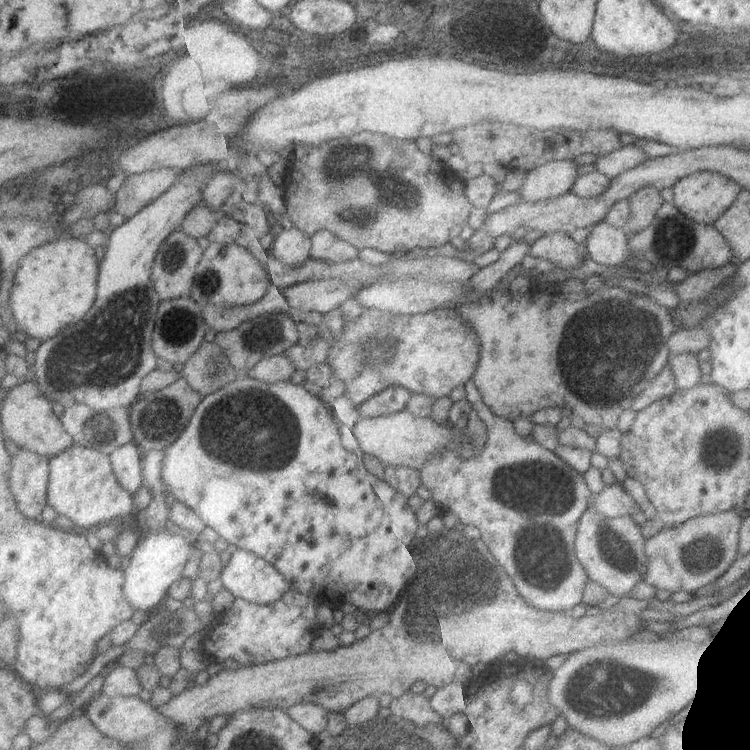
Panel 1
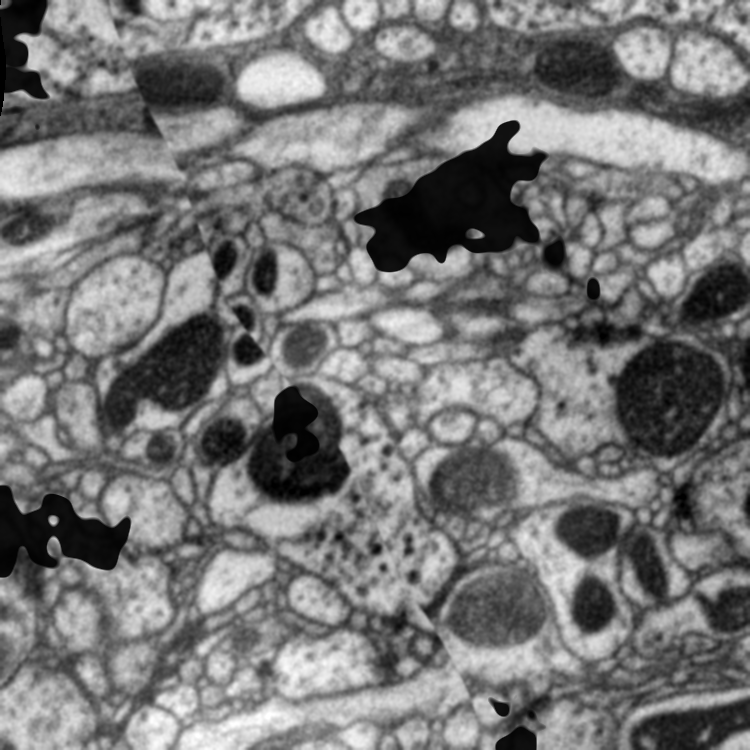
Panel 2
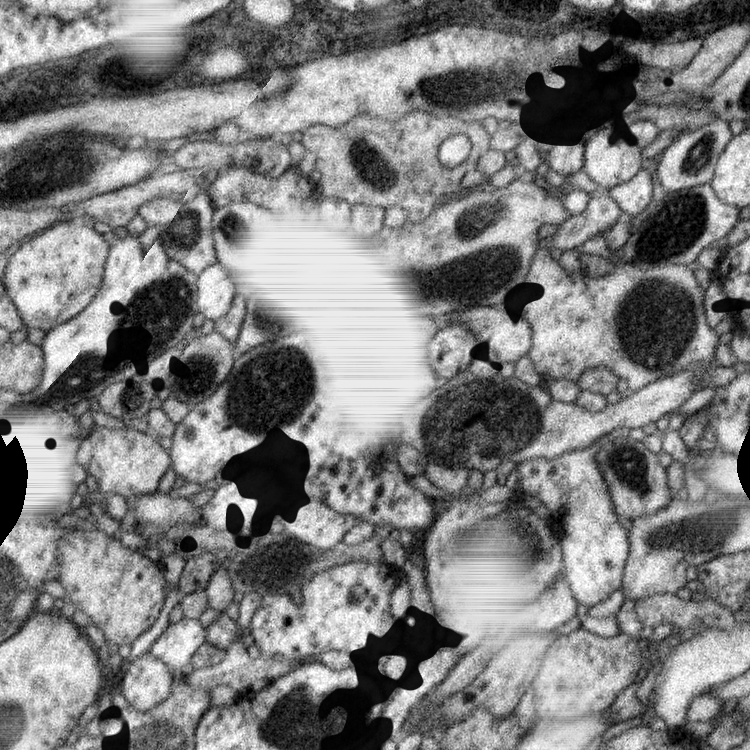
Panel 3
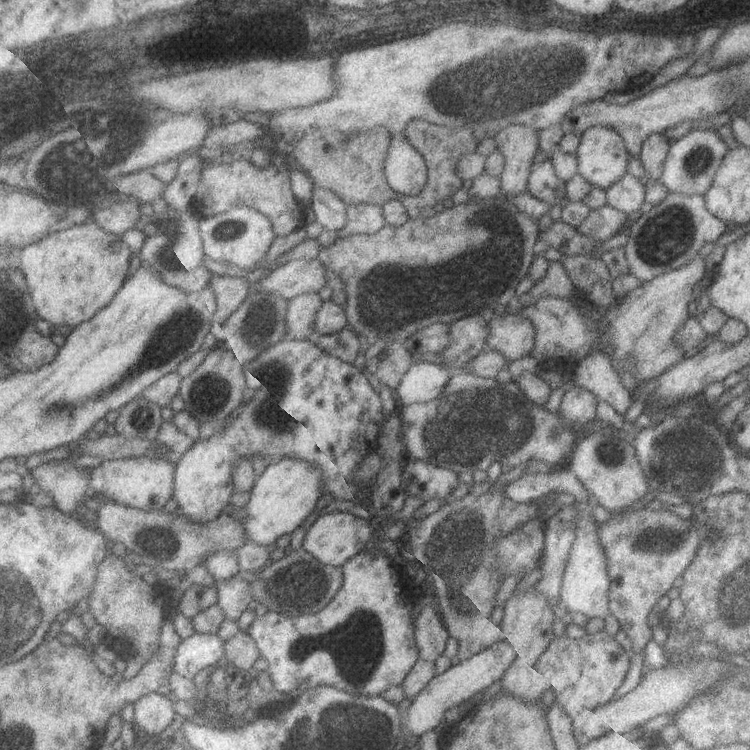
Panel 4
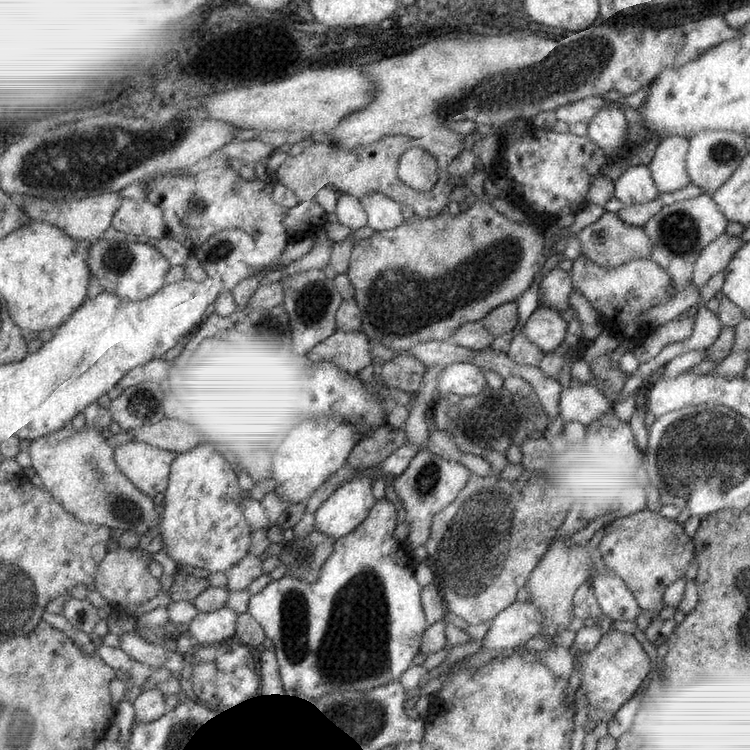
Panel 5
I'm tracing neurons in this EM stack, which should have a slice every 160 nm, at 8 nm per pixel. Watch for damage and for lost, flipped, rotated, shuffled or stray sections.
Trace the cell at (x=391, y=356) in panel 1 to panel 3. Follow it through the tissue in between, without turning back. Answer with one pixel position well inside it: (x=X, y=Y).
(x=510, y=337)

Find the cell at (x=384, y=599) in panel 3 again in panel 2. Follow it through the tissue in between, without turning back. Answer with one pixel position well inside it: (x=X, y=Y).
(x=305, y=667)

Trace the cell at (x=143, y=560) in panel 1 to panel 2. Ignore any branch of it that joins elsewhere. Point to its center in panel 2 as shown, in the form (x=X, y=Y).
(x=231, y=573)

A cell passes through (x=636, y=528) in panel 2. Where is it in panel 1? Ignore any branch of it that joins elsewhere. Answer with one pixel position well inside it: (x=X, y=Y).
(x=612, y=550)

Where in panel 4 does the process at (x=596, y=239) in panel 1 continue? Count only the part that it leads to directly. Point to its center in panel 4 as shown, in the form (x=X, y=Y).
(x=626, y=195)

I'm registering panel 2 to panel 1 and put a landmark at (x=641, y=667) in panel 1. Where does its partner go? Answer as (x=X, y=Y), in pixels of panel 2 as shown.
(x=685, y=712)

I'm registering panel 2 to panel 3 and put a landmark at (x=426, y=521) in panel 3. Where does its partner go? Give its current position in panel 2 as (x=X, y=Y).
(x=425, y=575)

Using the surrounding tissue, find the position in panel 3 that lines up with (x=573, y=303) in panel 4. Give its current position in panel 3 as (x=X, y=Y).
(x=580, y=299)

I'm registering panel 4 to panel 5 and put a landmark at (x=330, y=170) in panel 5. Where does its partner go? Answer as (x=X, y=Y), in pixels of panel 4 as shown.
(x=346, y=153)

